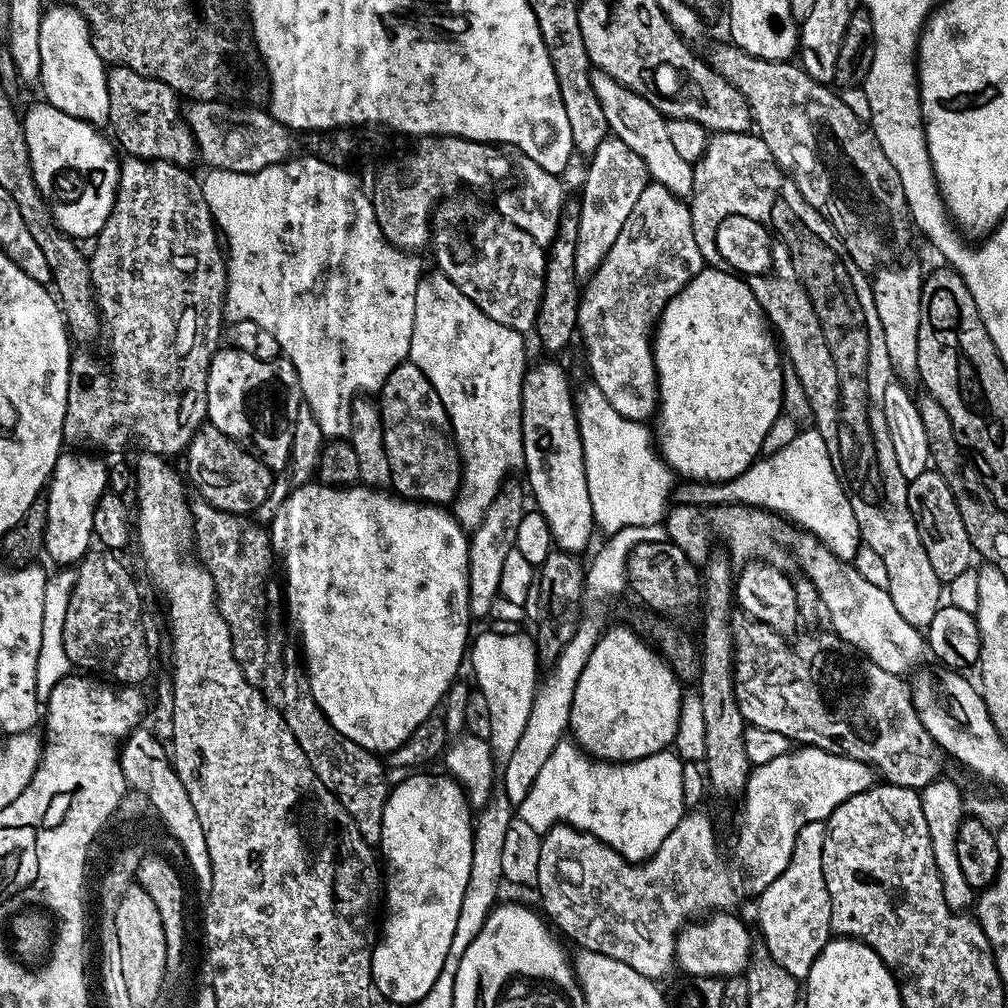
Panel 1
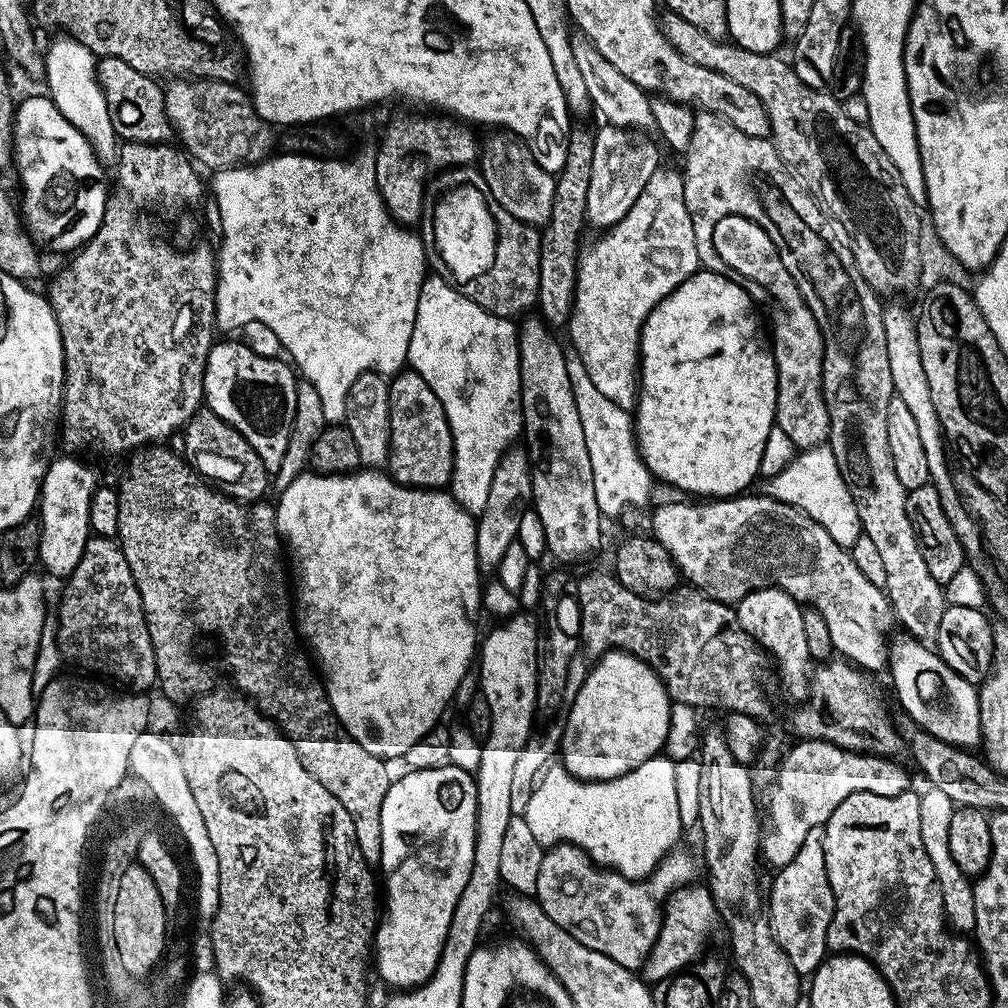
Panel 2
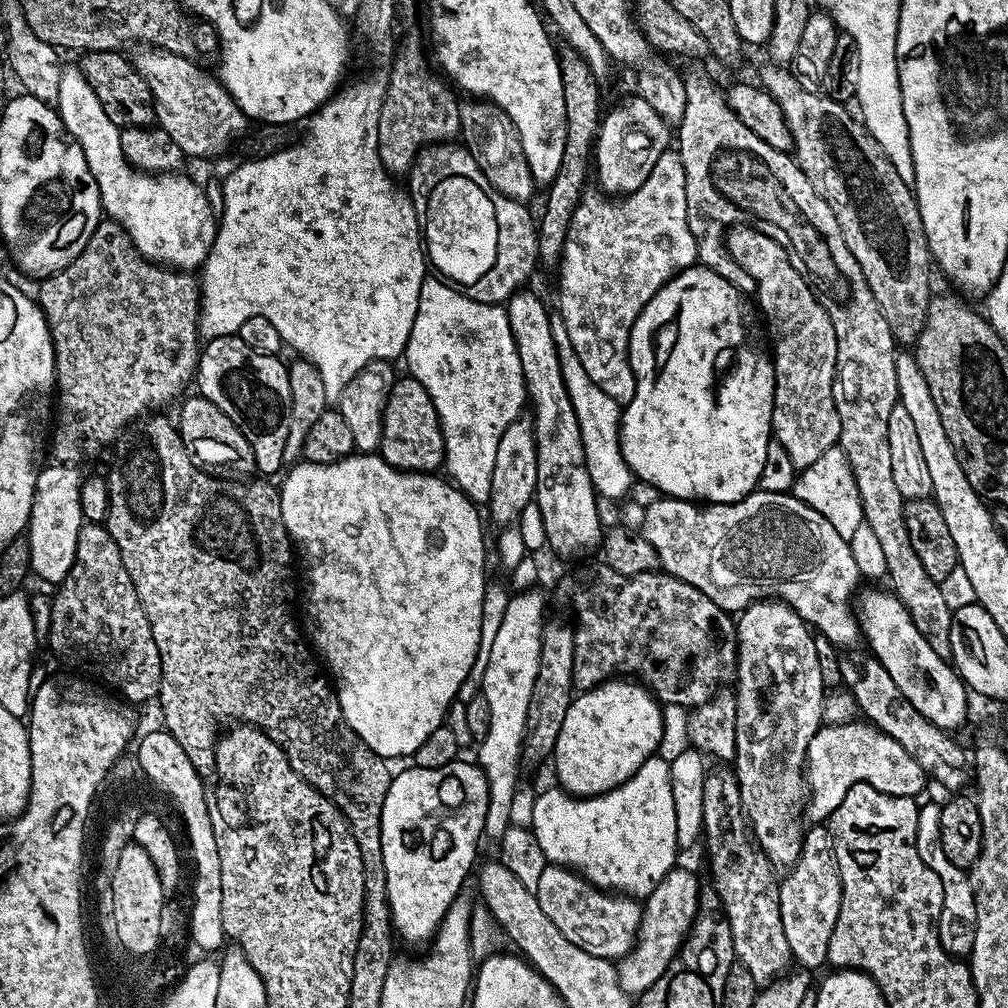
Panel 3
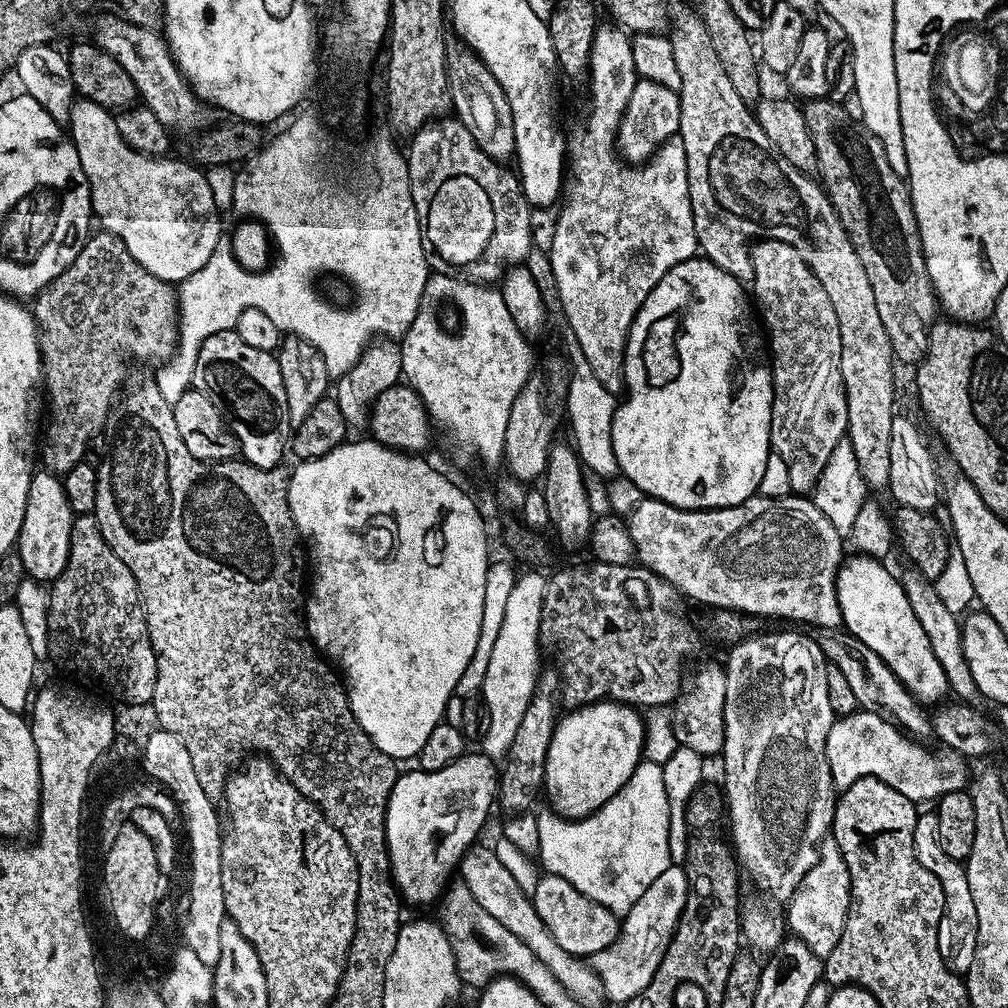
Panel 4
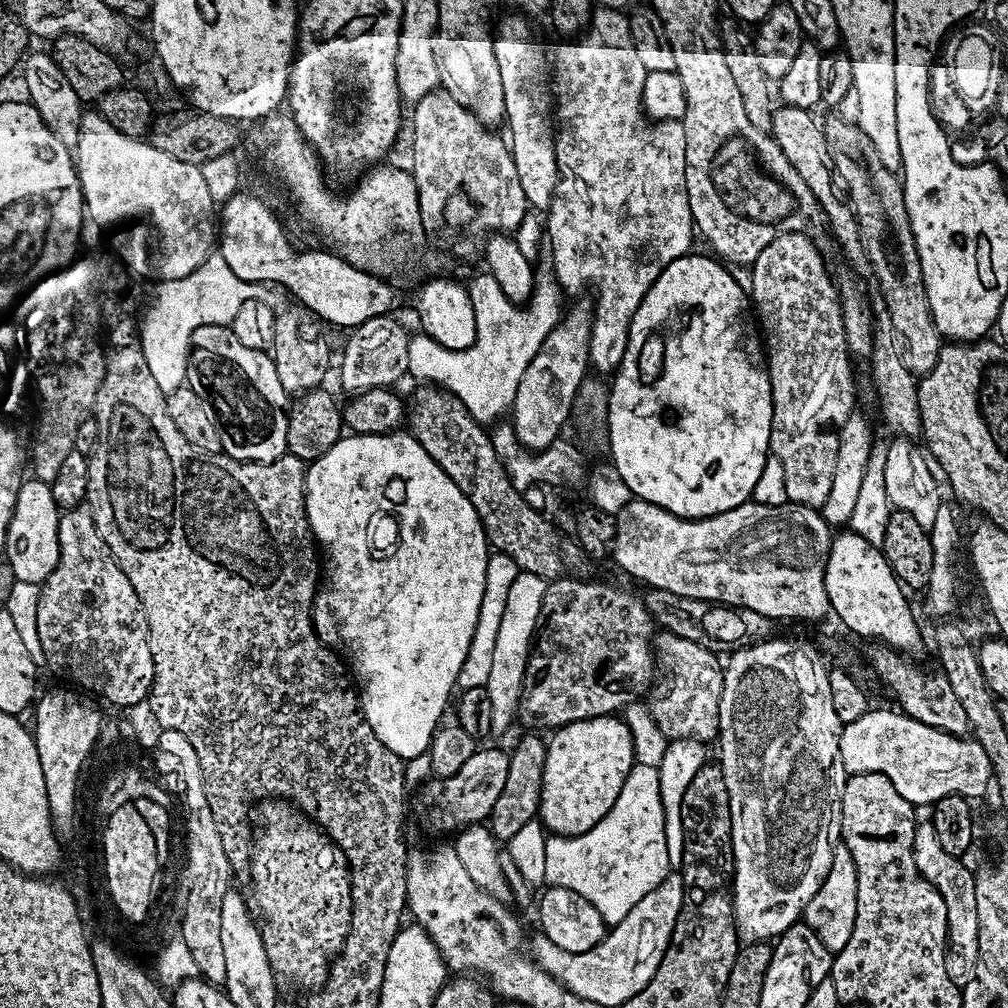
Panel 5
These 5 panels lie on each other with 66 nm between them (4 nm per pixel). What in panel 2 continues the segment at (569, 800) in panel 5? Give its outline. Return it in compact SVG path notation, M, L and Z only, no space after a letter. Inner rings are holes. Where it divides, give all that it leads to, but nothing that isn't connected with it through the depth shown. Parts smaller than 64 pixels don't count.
M609 650L599 657L589 667L588 676L582 682L582 686L578 690L576 697L567 705L568 717L562 720L562 731L560 734L560 742L558 745L559 755L562 757L564 769L572 776L577 776L579 780L613 780L622 774L626 774L630 770L634 770L638 766L642 766L642 762L646 762L650 758L661 755L664 751L664 743L666 742L666 734L670 730L670 710L673 702L668 696L666 686L658 678L658 674L646 662L639 660L637 656L629 652L619 650Z

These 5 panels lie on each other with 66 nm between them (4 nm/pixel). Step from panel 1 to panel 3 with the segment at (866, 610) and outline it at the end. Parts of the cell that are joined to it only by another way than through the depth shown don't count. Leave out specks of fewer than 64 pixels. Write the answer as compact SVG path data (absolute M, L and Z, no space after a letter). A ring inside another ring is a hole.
M757 490L733 504L705 503L703 506L690 500L656 499L660 500L654 501L644 512L642 534L646 538L646 542L650 542L650 546L654 546L660 559L660 568L664 572L702 590L702 594L706 594L706 598L710 598L725 613L736 614L755 601L775 598L781 604L789 604L808 625L815 629L819 635L828 638L829 642L834 644L837 649L848 650L852 648L851 644L861 643L862 633L857 613L854 611L854 597L857 595L856 583L861 583L862 577L858 566L854 566L854 554L850 554L848 540L842 538L842 534L838 534L838 530L834 530L834 526L830 526L830 522L826 522L826 518L822 518L822 514L818 514L818 510L806 506L806 502L799 500L792 492L761 492Z

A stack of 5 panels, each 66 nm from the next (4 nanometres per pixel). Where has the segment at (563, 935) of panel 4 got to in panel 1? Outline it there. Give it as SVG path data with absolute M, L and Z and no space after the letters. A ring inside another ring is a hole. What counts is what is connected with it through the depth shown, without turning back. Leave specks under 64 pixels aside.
M692 810L684 815L678 826L670 830L670 838L666 838L656 853L643 862L622 858L622 854L589 832L580 832L569 824L555 824L541 835L541 858L538 859L534 883L544 903L543 915L557 929L560 927L576 946L589 948L618 962L626 962L626 966L638 970L638 974L657 982L663 981L663 976L673 971L676 963L676 937L680 935L680 929L697 918L735 909L735 904L740 900L736 876L720 857L712 820L702 811Z

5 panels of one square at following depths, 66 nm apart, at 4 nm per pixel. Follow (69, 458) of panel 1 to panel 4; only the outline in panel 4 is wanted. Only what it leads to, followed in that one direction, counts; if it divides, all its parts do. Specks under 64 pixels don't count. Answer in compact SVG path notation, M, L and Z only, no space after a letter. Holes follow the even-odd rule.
M37 471L30 482L26 514L22 518L20 537L14 545L14 551L22 558L24 571L31 579L51 582L60 577L70 554L73 519L74 513L64 489L63 479L54 472Z

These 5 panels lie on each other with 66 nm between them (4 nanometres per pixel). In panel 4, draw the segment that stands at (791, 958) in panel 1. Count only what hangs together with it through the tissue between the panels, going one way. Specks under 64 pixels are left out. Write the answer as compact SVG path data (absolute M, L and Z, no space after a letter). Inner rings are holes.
M829 834L820 844L818 862L810 870L810 874L806 874L802 887L792 895L791 900L787 901L787 927L791 935L806 942L806 946L810 946L810 950L814 950L816 956L827 958L842 938L851 901L850 870L846 870L846 862L842 858L838 842Z

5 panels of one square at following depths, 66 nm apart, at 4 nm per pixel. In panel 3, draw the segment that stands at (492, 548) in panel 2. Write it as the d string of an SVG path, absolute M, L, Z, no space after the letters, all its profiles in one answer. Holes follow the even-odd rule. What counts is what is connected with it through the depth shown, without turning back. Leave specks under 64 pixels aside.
M521 414L502 434L498 442L498 454L494 458L494 474L490 478L490 494L486 511L496 526L519 521L522 510L533 503L538 482L538 456L535 452L535 426L533 417Z

